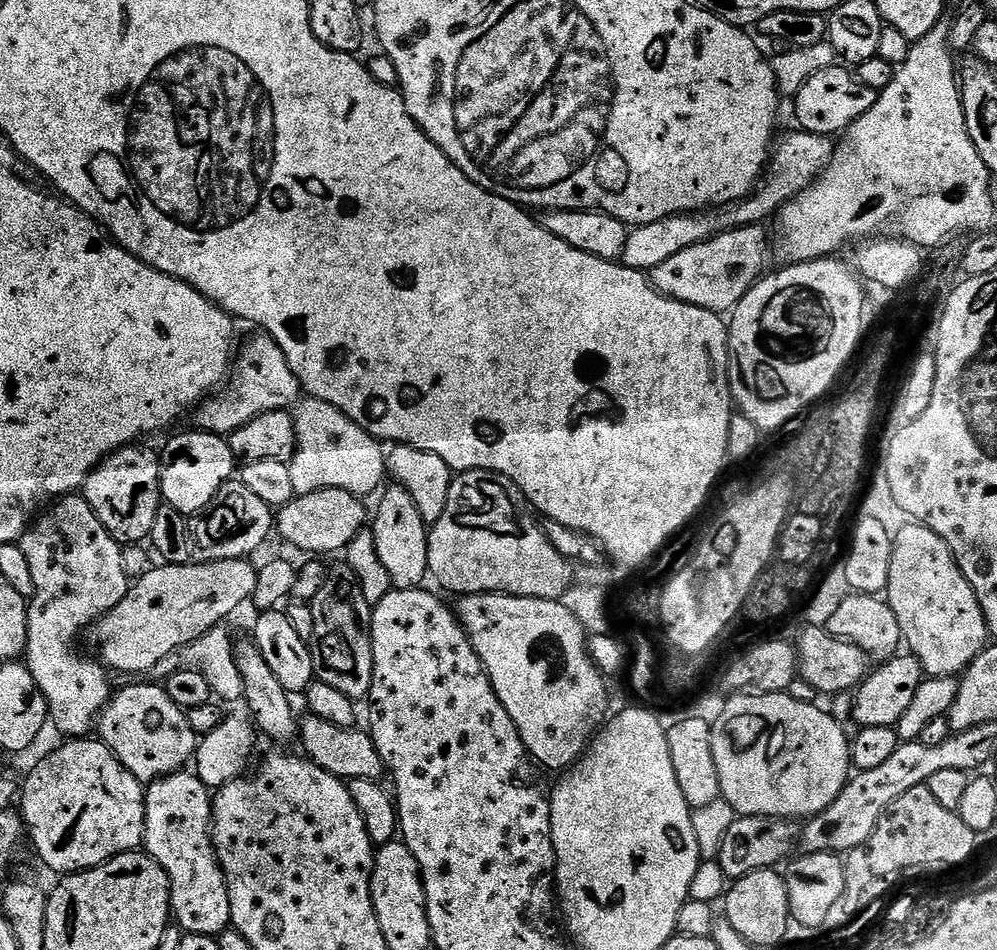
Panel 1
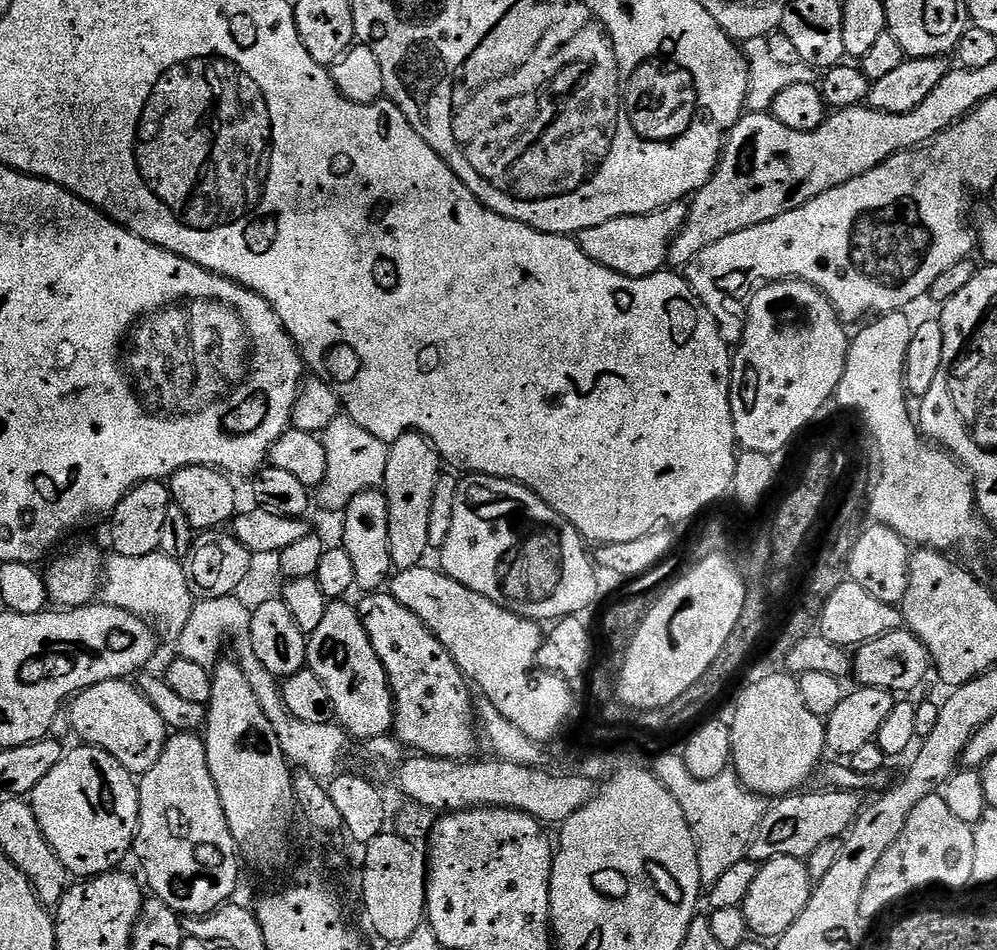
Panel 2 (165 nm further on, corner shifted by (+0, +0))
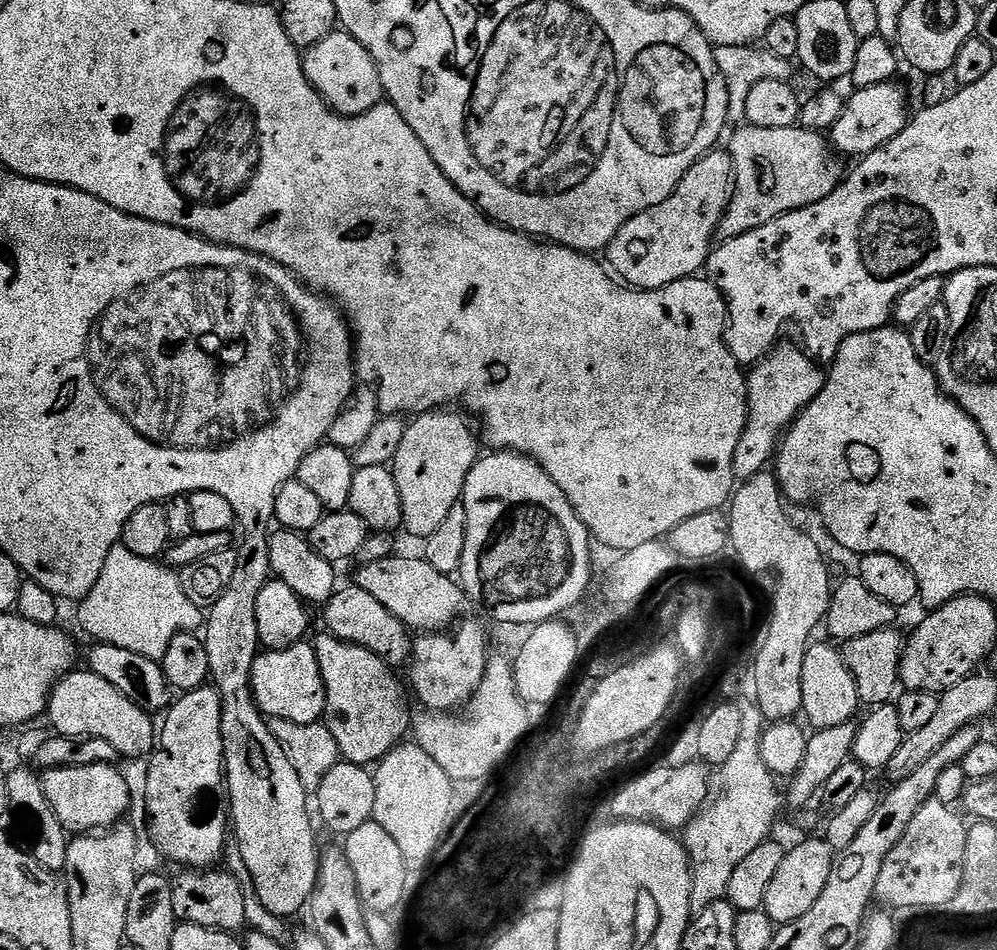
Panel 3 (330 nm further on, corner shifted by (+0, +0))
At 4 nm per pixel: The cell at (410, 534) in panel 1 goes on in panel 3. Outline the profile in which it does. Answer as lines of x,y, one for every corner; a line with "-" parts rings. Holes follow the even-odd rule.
452,410
419,413
413,419
416,421
405,427
398,454
390,465
392,477
398,482
398,494
402,494
402,528
412,536
427,538
446,522
446,514
461,503
466,478
482,455
482,444
473,421
463,411
448,411

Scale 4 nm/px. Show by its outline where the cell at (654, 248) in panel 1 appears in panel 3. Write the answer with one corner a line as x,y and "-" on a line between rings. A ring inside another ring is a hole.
740,126
733,132
736,133
726,145
726,151
736,170
736,184
732,187
728,210
720,223
718,236
721,241
733,240
750,230
766,226
766,222
774,222
774,218
782,214
817,204
841,182
841,161
830,151
829,141
821,133
799,126

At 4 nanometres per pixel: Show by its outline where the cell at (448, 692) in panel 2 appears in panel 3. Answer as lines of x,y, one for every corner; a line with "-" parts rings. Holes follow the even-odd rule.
349,586
335,591
328,602
323,605
324,624
331,635
348,644
357,644
382,658
389,666
407,665
410,660
410,632
403,622
394,618
382,602
374,599
374,594
366,594
366,590
-
409,636
409,640
408,640

